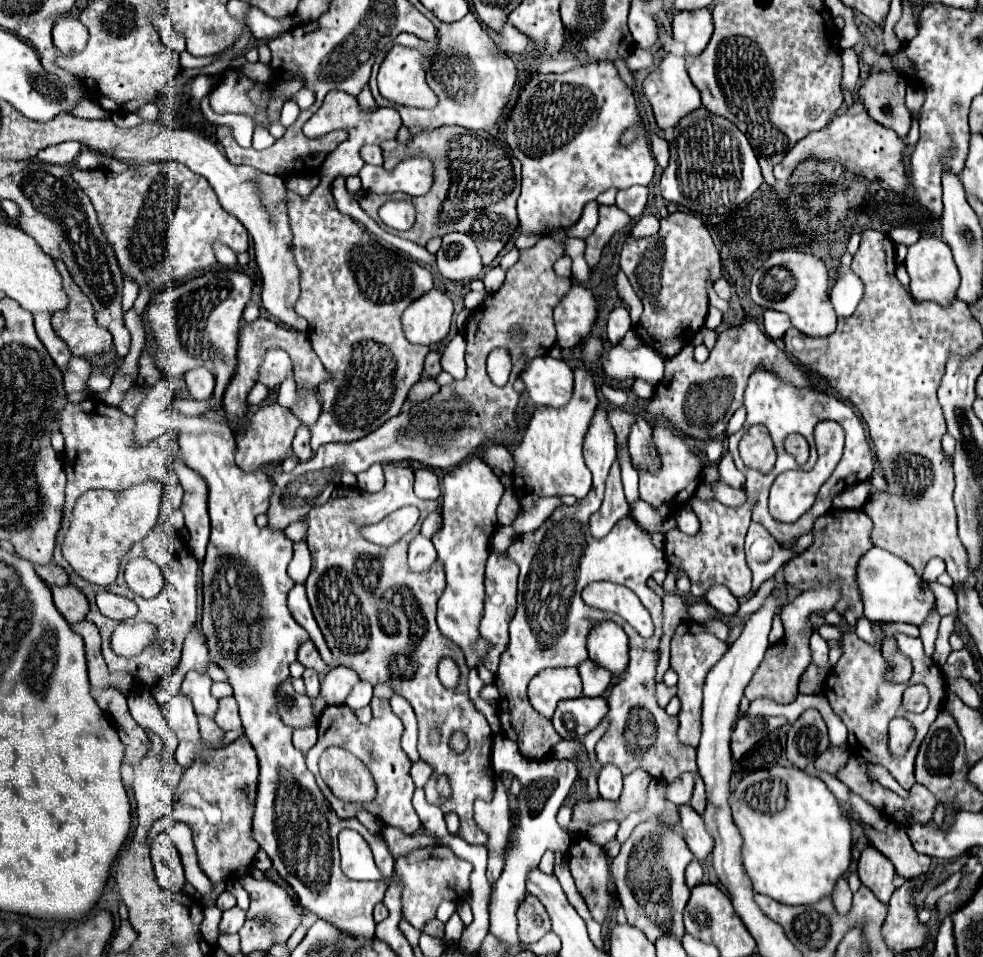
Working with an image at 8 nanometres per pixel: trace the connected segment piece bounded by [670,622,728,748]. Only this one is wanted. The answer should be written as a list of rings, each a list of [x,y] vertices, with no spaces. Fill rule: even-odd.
[[[680,624],[676,628],[676,634],[672,636],[672,646],[670,646],[670,666],[678,672],[678,698],[682,700],[682,710],[678,714],[680,718],[680,730],[678,730],[678,740],[686,746],[696,748],[698,740],[700,740],[700,732],[702,732],[702,684],[706,674],[710,672],[710,668],[726,654],[728,644],[714,638],[712,634],[704,632],[702,626],[698,624]],[[696,632],[700,632],[700,638],[696,636]]]

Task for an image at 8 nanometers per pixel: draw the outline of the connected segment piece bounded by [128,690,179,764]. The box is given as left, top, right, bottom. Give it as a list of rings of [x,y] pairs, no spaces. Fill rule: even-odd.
[[[138,690],[136,694],[128,696],[128,708],[130,708],[130,714],[132,718],[144,728],[144,730],[150,730],[152,734],[160,736],[162,742],[164,742],[164,748],[162,748],[162,756],[160,756],[160,762],[162,764],[174,764],[175,752],[179,741],[176,734],[168,728],[156,700],[152,698],[150,692],[144,692],[144,690]]]

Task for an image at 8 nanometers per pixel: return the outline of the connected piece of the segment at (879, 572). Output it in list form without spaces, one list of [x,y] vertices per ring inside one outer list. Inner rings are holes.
[[[872,548],[858,562],[858,590],[862,592],[864,616],[870,622],[908,622],[920,626],[928,614],[934,610],[934,594],[926,582],[918,578],[918,574],[908,566],[902,558],[896,558],[888,550]]]

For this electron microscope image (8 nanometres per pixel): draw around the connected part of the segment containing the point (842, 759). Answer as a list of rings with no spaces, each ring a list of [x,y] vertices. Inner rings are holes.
[[[830,746],[822,756],[818,756],[816,760],[816,768],[818,770],[824,770],[828,774],[836,774],[848,760],[848,752],[844,748],[836,748],[836,746]]]

